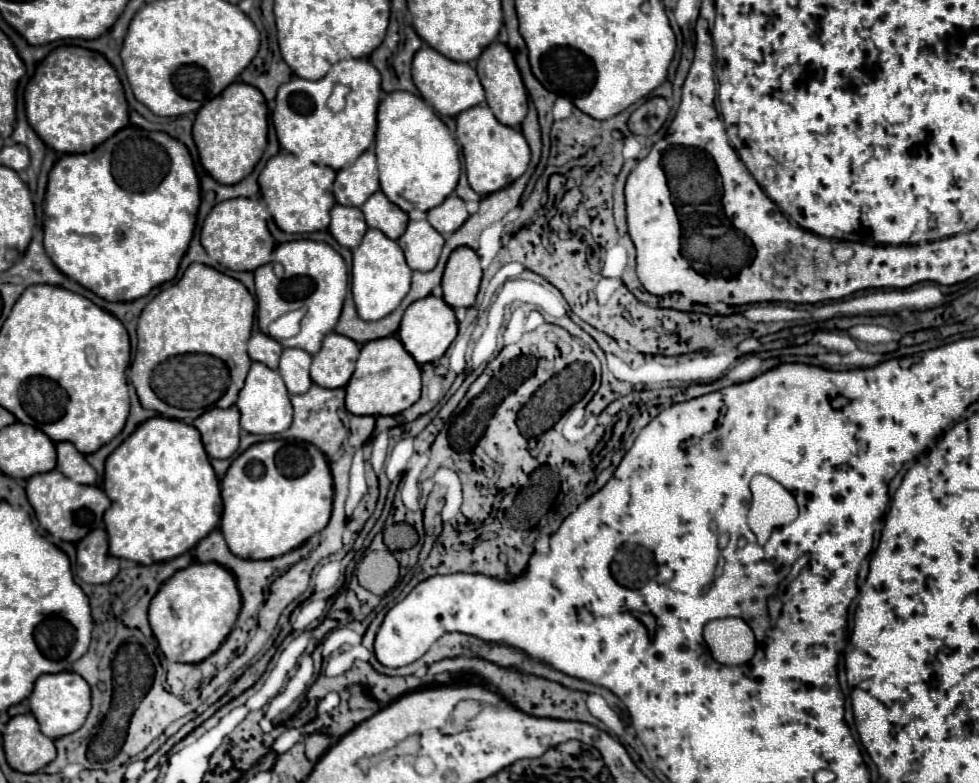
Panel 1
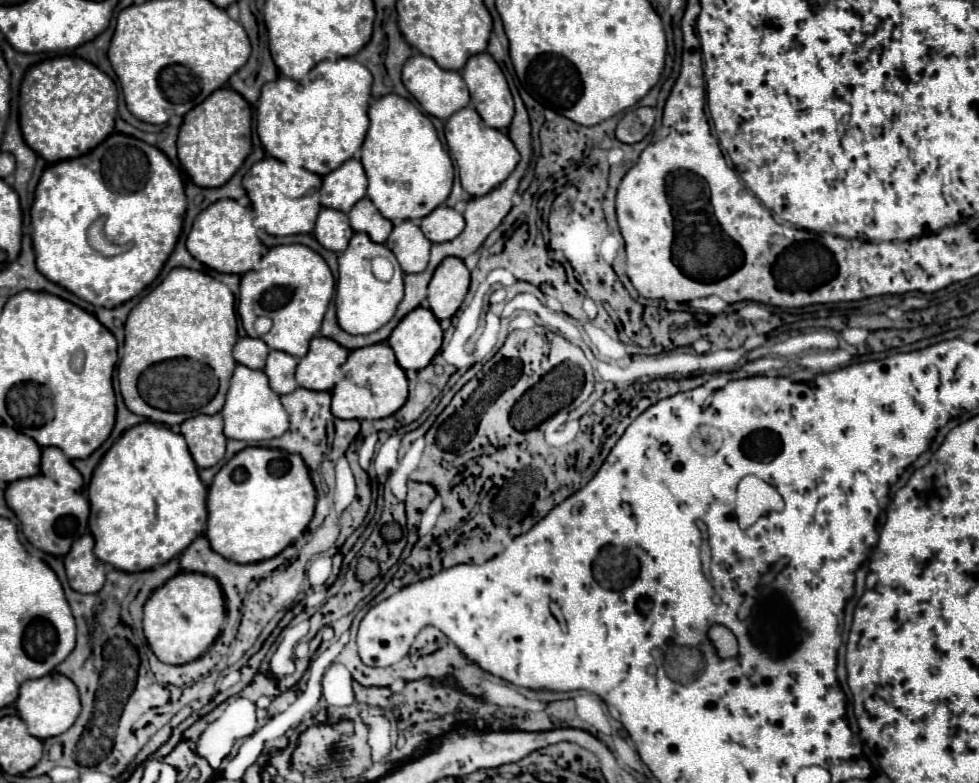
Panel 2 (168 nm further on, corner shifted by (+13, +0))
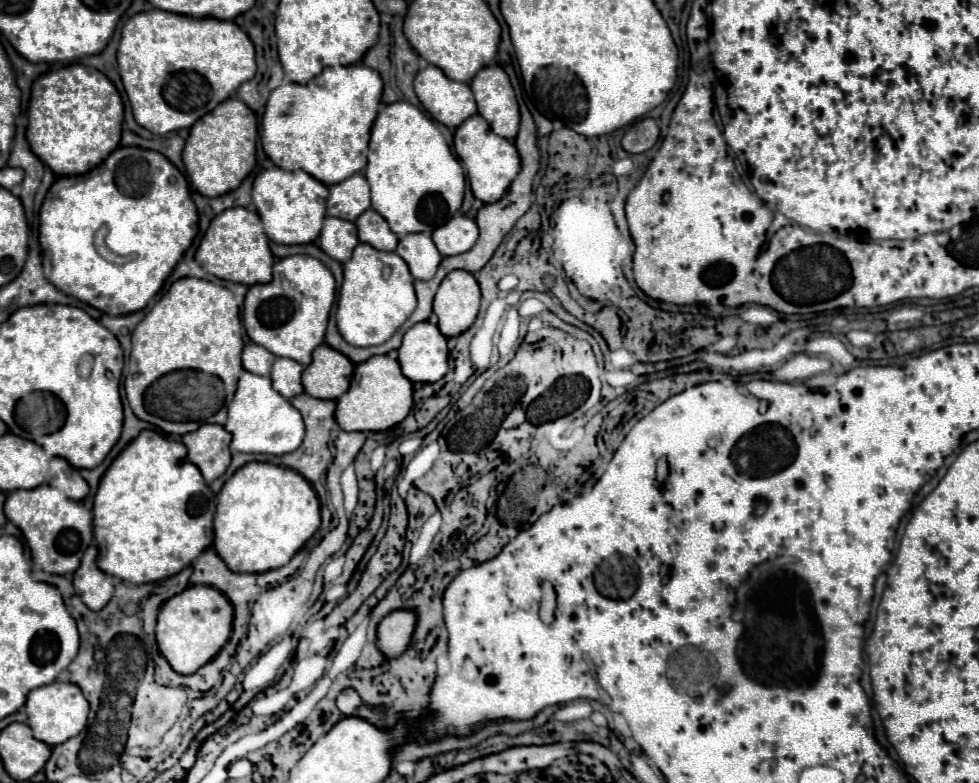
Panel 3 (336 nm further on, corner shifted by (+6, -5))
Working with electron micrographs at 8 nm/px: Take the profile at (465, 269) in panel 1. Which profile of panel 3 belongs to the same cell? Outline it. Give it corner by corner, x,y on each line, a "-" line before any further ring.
452,270
434,298
434,314
444,336
458,336
474,324
480,308
480,286
470,272

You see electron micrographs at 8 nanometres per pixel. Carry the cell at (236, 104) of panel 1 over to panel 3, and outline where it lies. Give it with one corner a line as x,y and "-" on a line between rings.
228,98
218,104
208,116
202,116
192,128
186,140
182,160
190,176
190,184
208,198
222,196
240,186
256,164
256,136
258,122
254,112
238,98

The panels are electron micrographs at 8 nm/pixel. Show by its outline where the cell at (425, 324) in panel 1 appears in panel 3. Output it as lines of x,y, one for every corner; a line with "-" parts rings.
418,322
406,330
398,348
398,362
412,382
436,382
448,372
446,336
432,322

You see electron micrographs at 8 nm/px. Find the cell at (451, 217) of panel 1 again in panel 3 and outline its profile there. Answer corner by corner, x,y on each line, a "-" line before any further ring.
458,214
452,220
448,220
448,224
436,228
436,232
432,232
432,240
444,256
462,254
470,250
478,240
478,226
472,218

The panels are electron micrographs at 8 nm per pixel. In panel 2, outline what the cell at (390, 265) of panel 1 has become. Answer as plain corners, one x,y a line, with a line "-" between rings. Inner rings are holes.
355,233
349,241
349,247
343,253
339,253
339,279
337,279
337,295
335,295
339,327
351,335
373,333
381,329
395,315
401,297
403,297
403,271
395,255
385,245
373,243
369,235
-
379,255
387,257
395,265
395,275
389,283
377,281
371,273
371,259

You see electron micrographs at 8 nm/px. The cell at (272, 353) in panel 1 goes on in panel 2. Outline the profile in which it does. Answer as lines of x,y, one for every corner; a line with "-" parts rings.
251,337
239,339
233,347
235,361
249,369
263,369
267,353
269,353
269,347
261,339
251,339

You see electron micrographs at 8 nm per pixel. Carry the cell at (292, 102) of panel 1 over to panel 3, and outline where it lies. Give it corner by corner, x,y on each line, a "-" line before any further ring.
364,64
324,68
322,74
318,74
314,80
310,80
304,86
282,84
270,92
262,116
262,148
266,156
282,170
300,168
326,186
338,184
340,180
346,180
348,176
362,172
366,166
370,130
380,108
380,96
382,96
380,74

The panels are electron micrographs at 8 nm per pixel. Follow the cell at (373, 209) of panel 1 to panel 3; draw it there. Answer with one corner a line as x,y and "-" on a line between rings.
372,208
360,214
360,218
356,220
356,228
360,242
366,242
376,250
392,252
398,244
398,236
388,228
388,222

